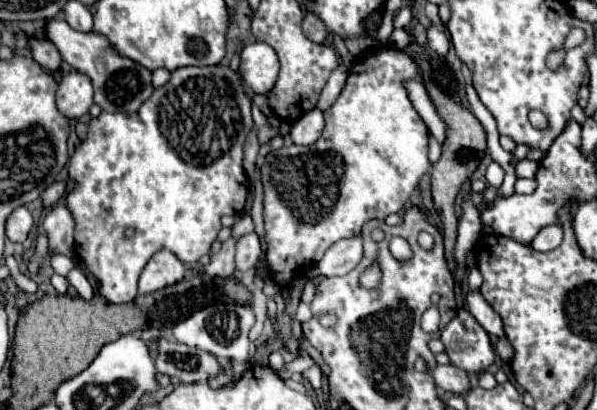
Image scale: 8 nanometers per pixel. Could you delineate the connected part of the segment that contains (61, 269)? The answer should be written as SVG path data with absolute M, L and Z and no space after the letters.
M56 254L56 256L52 258L52 268L54 268L54 272L56 272L56 274L66 276L66 274L68 274L68 272L74 268L74 262L72 262L68 256Z

